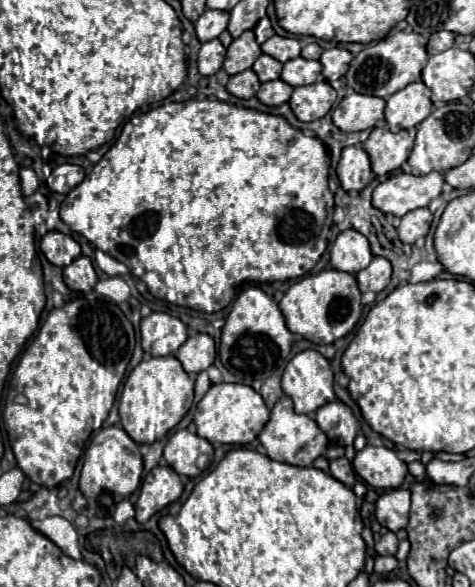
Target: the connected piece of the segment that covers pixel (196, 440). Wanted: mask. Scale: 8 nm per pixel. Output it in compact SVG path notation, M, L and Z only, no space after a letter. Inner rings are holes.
M182 429L182 431L176 431L166 447L164 447L164 459L166 463L178 473L178 475L186 475L190 479L198 477L200 475L200 469L196 467L196 459L206 453L206 455L212 455L212 445L198 437L196 433L188 431L188 429Z

